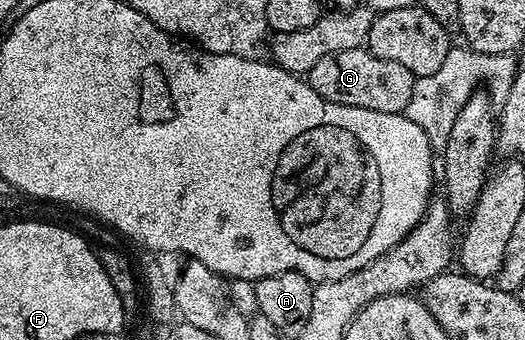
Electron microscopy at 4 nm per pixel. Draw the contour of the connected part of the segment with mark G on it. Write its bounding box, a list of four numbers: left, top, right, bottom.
[308,46,415,114]

